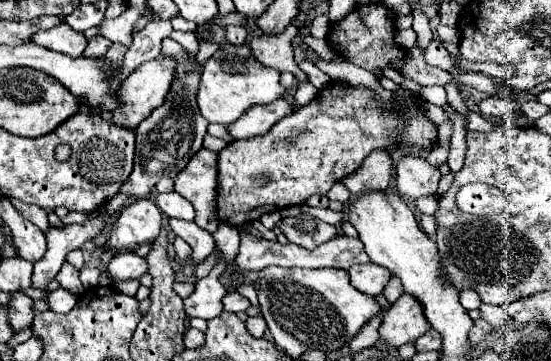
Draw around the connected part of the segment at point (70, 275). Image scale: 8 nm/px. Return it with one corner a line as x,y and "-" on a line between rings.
64,263
62,265
62,269
60,269
60,273
56,275
56,279
60,281
60,285
64,287
64,289
68,289
68,291
72,291
72,293
82,293
84,291
84,287
82,287
82,283
80,283
80,279
78,279
78,269
74,269
72,265
68,265
68,263

